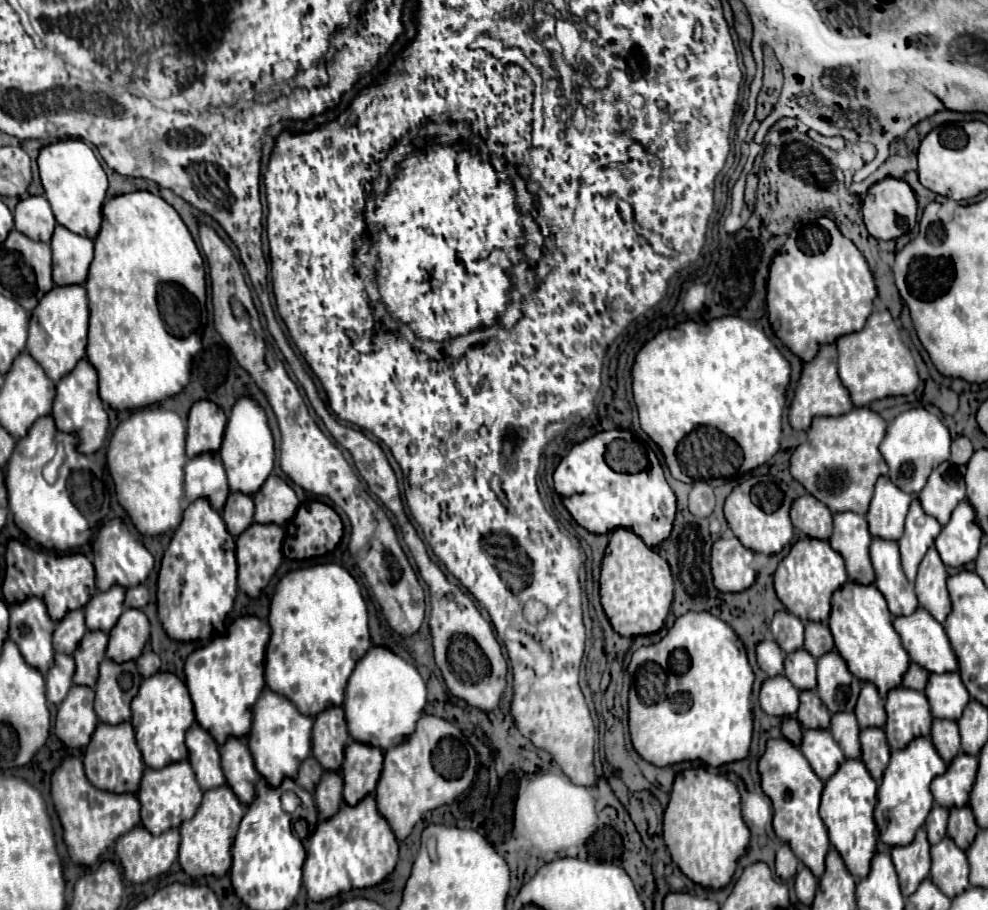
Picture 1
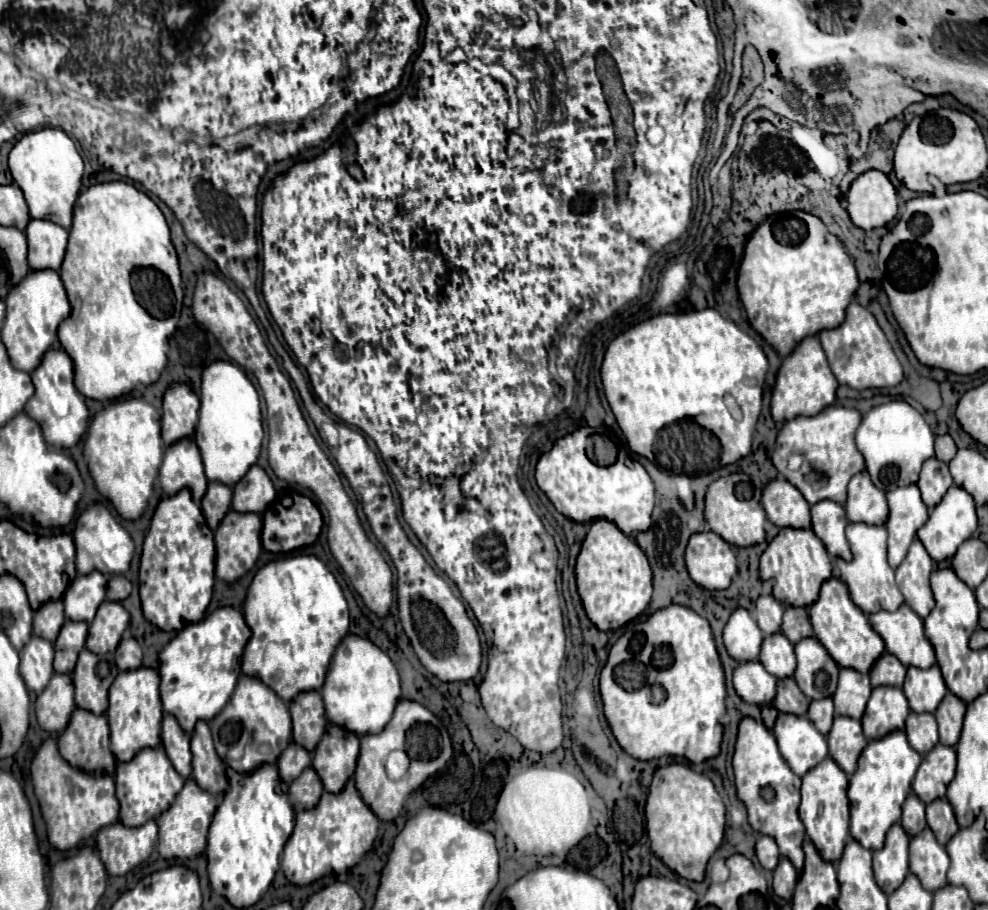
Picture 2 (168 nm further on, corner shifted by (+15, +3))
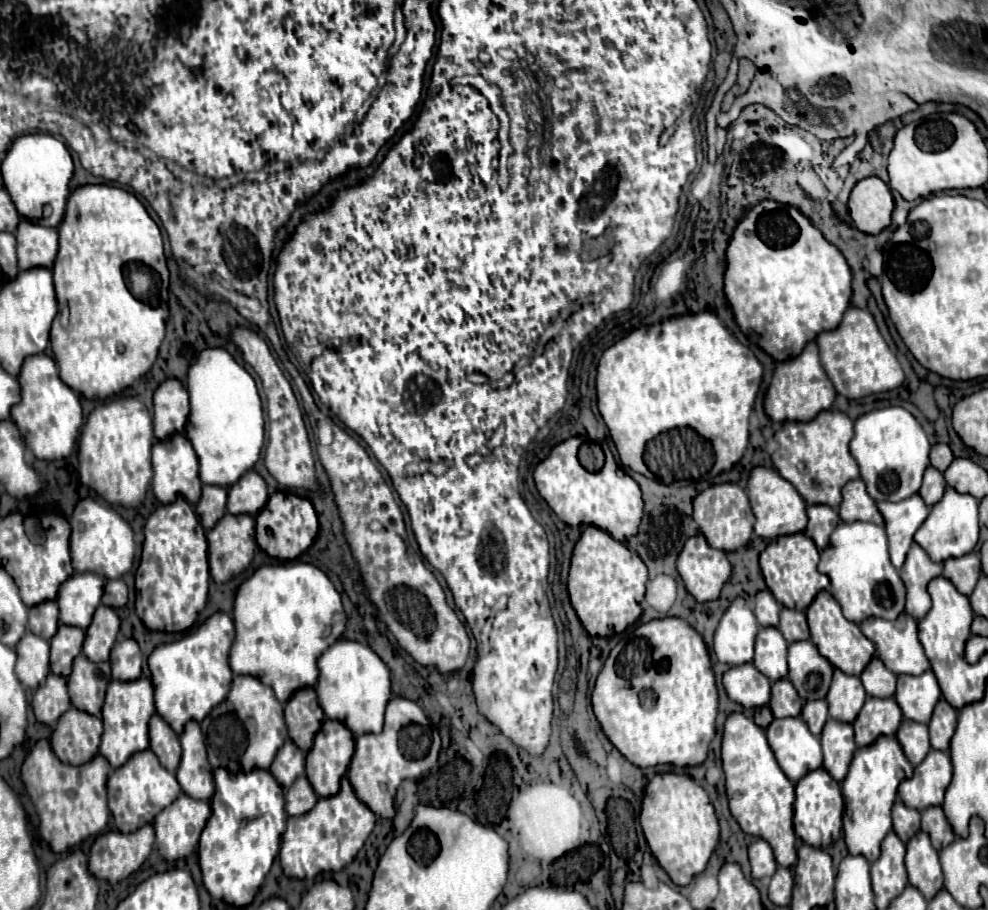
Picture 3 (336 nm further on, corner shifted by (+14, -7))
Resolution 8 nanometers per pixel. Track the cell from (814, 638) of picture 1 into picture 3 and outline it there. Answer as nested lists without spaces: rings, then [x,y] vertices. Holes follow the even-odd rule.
[[[783,608],[777,628],[787,642],[809,640],[809,628],[807,628],[807,620],[805,620],[805,612],[801,612],[801,610]]]

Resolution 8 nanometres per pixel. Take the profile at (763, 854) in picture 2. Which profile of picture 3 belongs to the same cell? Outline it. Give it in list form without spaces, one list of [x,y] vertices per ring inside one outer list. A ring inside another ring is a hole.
[[[757,838],[749,846],[749,862],[751,862],[751,876],[753,878],[763,878],[763,876],[773,876],[777,870],[777,862],[773,856],[771,846]]]

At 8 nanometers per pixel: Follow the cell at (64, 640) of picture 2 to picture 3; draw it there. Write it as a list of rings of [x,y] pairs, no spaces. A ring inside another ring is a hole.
[[[59,624],[57,634],[51,638],[51,672],[67,678],[71,674],[71,662],[81,652],[85,632],[75,626]]]

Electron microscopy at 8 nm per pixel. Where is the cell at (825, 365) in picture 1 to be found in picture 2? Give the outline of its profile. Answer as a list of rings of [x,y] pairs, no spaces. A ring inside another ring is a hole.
[[[808,336],[794,348],[790,356],[782,360],[772,392],[772,418],[774,422],[786,422],[796,416],[816,416],[816,412],[822,412],[826,406],[834,404],[836,390],[838,382],[828,368],[818,336]]]

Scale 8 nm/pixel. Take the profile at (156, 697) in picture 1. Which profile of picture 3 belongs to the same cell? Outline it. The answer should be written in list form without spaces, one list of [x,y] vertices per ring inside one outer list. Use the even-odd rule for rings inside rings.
[[[139,678],[133,682],[109,682],[109,690],[103,702],[101,718],[103,718],[103,736],[99,752],[107,758],[111,768],[123,766],[135,752],[149,748],[149,718],[155,714],[153,700],[153,684],[147,678]]]

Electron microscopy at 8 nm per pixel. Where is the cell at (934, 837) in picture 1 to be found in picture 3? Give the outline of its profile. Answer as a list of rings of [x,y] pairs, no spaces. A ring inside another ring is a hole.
[[[897,800],[893,804],[893,830],[901,838],[901,842],[907,842],[921,830],[921,814]]]

